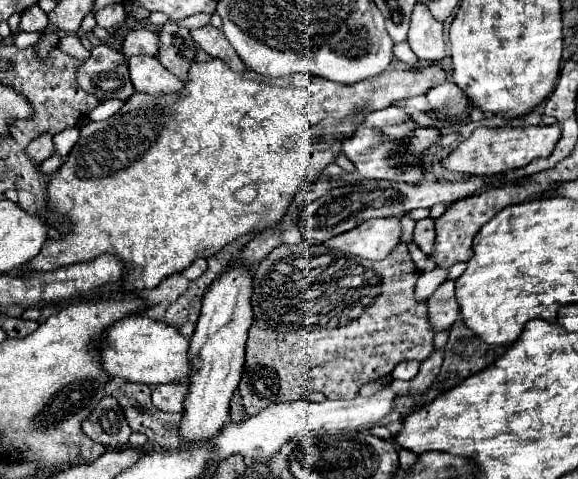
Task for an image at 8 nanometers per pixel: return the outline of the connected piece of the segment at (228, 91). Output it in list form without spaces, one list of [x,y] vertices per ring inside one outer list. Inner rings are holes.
[[[221,59],[193,63],[183,91],[167,95],[133,93],[111,119],[87,123],[81,129],[79,141],[47,187],[51,207],[73,219],[73,231],[61,239],[49,239],[25,271],[59,269],[111,253],[123,259],[129,269],[121,287],[123,291],[153,289],[161,279],[181,273],[195,259],[207,259],[237,237],[279,223],[295,195],[307,183],[315,181],[327,165],[337,161],[343,139],[355,127],[351,115],[385,109],[395,99],[409,95],[425,95],[431,87],[445,81],[447,75],[441,63],[431,63],[415,71],[389,69],[375,79],[365,79],[351,87],[315,75],[275,79],[251,69],[237,73]]]

